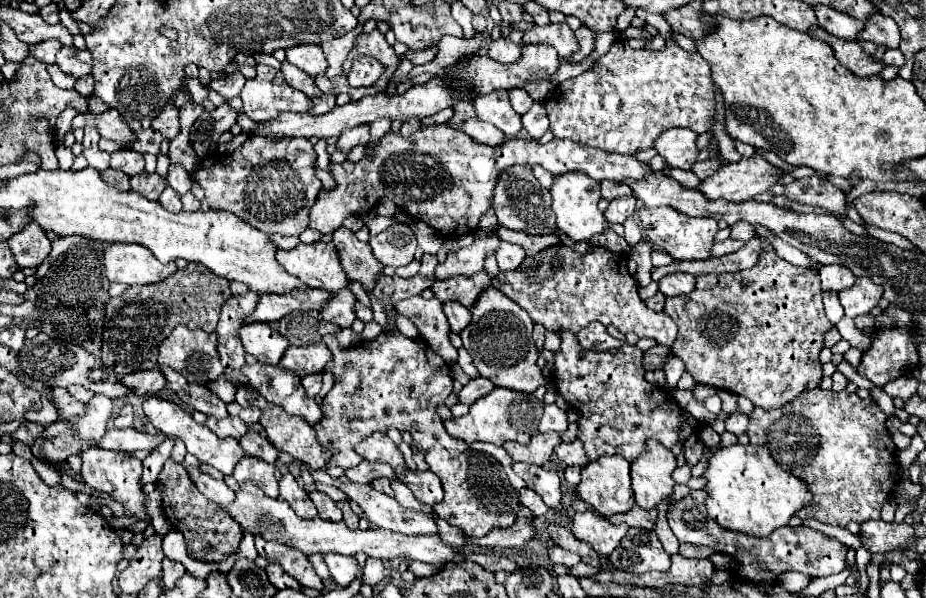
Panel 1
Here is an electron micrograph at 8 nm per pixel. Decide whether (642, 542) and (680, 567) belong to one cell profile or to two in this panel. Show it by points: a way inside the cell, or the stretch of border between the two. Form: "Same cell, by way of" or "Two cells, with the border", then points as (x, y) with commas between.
Two cells, with the border (613, 568), (617, 570), (624, 570), (625, 572), (630, 573), (647, 573), (650, 571), (666, 572), (671, 567), (671, 557)

